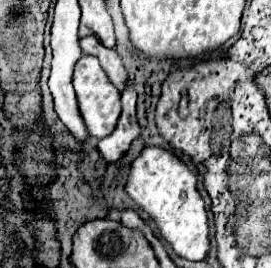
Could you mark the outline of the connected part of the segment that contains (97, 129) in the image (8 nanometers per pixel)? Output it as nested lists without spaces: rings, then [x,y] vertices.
[[[81,56],[79,62],[75,64],[75,74],[73,74],[73,86],[75,86],[75,94],[77,94],[77,102],[79,102],[79,112],[81,118],[85,120],[85,126],[89,130],[91,136],[95,138],[105,138],[107,134],[111,134],[115,130],[117,118],[121,114],[121,94],[119,90],[109,82],[107,74],[103,72],[103,68],[99,66],[99,60],[95,56]]]

